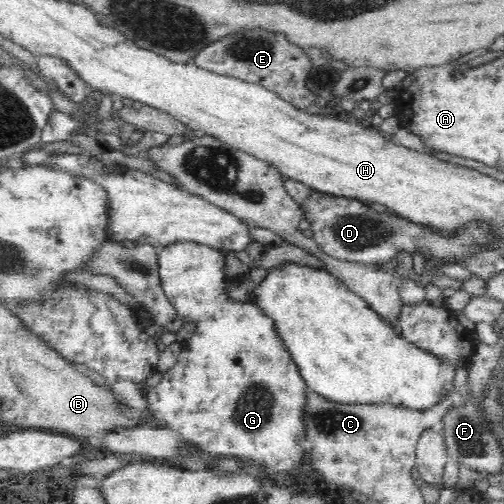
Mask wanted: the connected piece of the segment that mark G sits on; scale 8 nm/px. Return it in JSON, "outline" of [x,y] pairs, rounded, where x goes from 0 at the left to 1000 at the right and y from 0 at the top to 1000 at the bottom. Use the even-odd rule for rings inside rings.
{"outline":[[[353,480],[333,490],[315,494],[313,522],[317,528],[319,565],[327,575],[329,587],[365,639],[397,643],[397,639],[417,639],[429,635],[429,651],[391,651],[393,659],[405,659],[405,671],[389,671],[389,683],[369,683],[365,702],[397,702],[397,706],[361,706],[361,722],[349,722],[325,742],[319,758],[306,768],[294,768],[286,778],[292,798],[294,825],[298,821],[317,821],[317,829],[353,857],[357,867],[365,867],[395,893],[437,905],[470,907],[474,915],[500,915],[516,933],[524,933],[542,952],[567,952],[577,938],[597,925],[597,911],[609,895],[603,881],[603,841],[599,841],[599,802],[607,798],[607,778],[611,768],[591,740],[591,728],[583,724],[575,702],[560,690],[560,677],[552,677],[552,661],[544,661],[544,641],[504,605],[496,595],[470,597],[454,587],[454,569],[446,562],[450,554],[444,540],[448,504],[417,488],[385,484],[381,480]]]}

